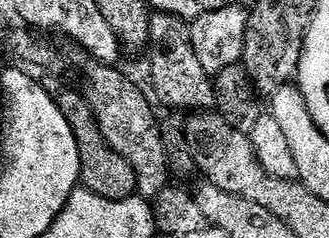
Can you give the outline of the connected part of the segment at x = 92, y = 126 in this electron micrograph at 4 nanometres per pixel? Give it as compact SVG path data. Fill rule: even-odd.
M44 74L40 83L67 119L78 145L82 186L107 200L123 200L136 194L134 170L127 160L109 148L84 94L69 87L60 76Z

